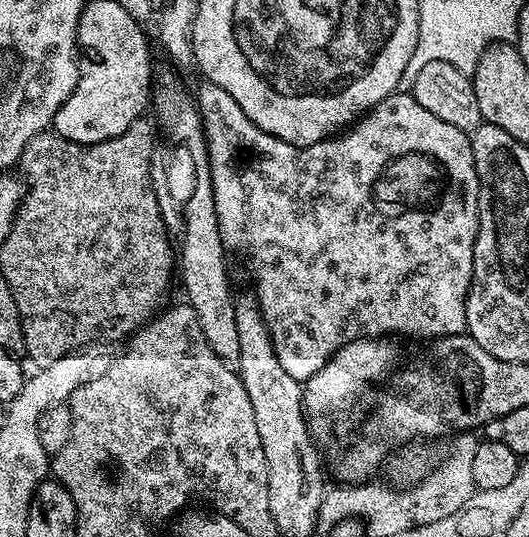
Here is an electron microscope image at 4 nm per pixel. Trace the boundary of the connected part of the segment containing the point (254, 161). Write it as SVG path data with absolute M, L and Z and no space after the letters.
M202 81L200 85L195 93L195 105L201 114L201 127L205 129L205 143L209 149L209 179L213 185L221 239L230 255L242 254L249 265L249 274L253 277L252 293L261 307L267 332L271 332L271 344L275 344L275 356L279 356L283 372L288 372L295 376L297 382L304 384L323 368L323 364L327 364L327 360L331 360L331 356L335 356L335 352L356 338L385 338L402 334L405 338L440 340L452 334L466 333L465 301L473 279L477 235L477 173L469 143L470 135L466 131L427 112L427 108L423 108L412 93L394 92L375 104L368 114L344 132L310 146L296 146L263 132L263 128L255 125L247 112L231 100L231 95L219 88L219 84Z

